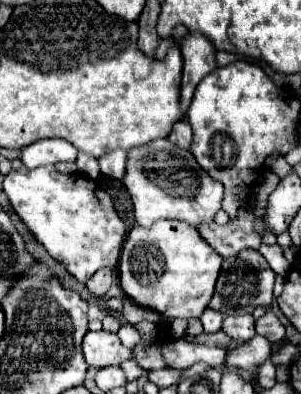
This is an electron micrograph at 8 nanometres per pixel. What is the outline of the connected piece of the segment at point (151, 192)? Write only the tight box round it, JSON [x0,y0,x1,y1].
[123,139,225,227]

